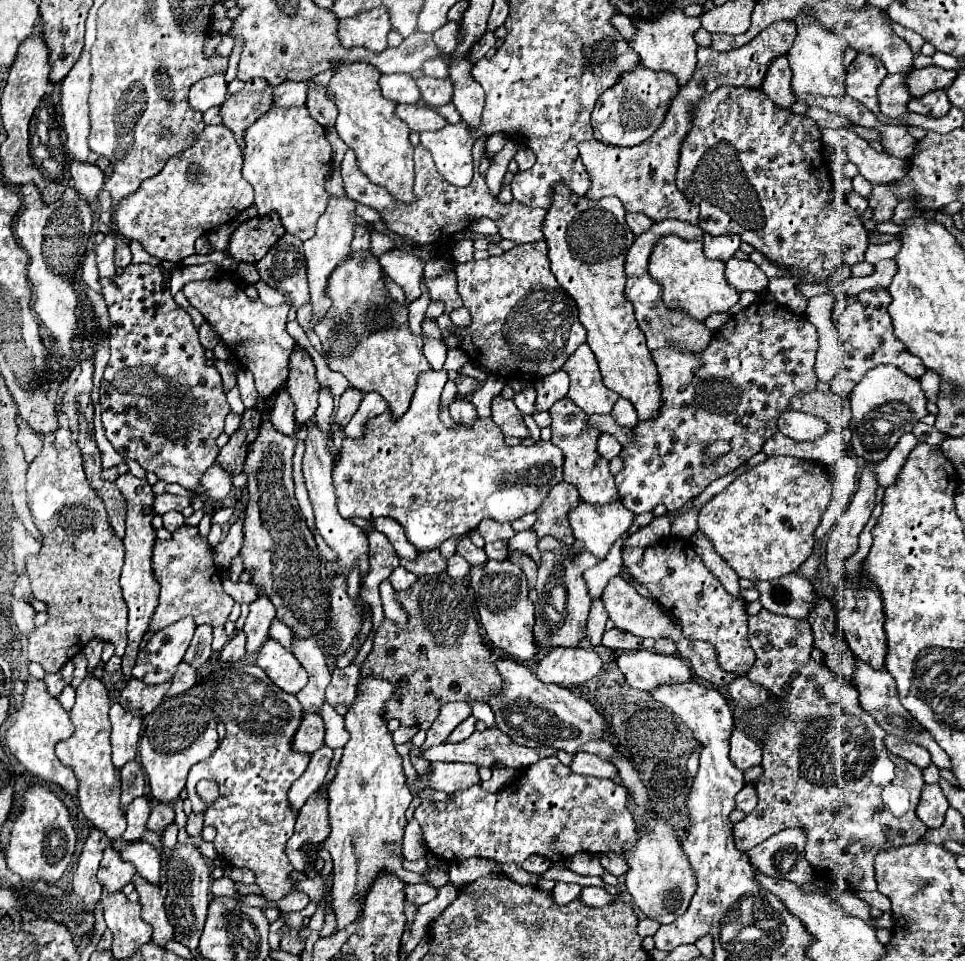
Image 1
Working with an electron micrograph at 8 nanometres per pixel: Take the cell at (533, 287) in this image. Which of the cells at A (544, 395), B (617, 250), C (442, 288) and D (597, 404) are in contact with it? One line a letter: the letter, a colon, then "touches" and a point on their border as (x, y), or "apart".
A: touches (546, 375)
B: touches (565, 290)
C: touches (457, 290)
D: touches (573, 353)

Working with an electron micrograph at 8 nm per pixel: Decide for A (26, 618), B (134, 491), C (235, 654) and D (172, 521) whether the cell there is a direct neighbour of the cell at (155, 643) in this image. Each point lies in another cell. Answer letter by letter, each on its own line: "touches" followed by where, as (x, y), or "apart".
A: apart
B: touches (134, 663)
C: apart
D: apart

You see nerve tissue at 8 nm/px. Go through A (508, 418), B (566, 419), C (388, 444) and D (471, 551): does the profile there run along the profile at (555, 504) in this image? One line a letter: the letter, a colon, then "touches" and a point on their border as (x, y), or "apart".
A: apart
B: touches (576, 487)
C: touches (548, 495)
D: apart

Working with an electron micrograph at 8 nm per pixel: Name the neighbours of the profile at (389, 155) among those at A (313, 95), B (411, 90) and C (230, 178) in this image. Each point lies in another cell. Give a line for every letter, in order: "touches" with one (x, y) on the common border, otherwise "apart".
A: touches (334, 103)
B: touches (382, 92)
C: apart

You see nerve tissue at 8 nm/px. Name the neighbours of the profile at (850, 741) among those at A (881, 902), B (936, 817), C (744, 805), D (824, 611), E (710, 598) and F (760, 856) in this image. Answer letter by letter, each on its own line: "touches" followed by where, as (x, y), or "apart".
A: touches (866, 890)
B: touches (916, 808)
C: touches (756, 802)
D: touches (835, 675)
E: touches (750, 646)
F: touches (804, 846)

